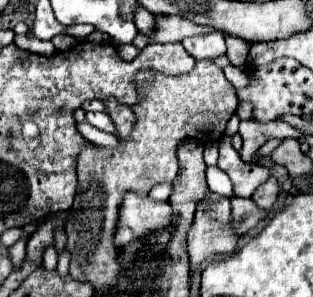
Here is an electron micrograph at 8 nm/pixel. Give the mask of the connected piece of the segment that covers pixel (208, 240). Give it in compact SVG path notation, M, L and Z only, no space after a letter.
M207 193L205 199L197 207L195 223L193 223L193 227L189 231L189 239L187 239L191 273L201 269L203 263L207 263L219 255L231 257L235 253L235 245L237 245L237 237L231 229L231 203L229 203L229 199L221 197L217 193Z

